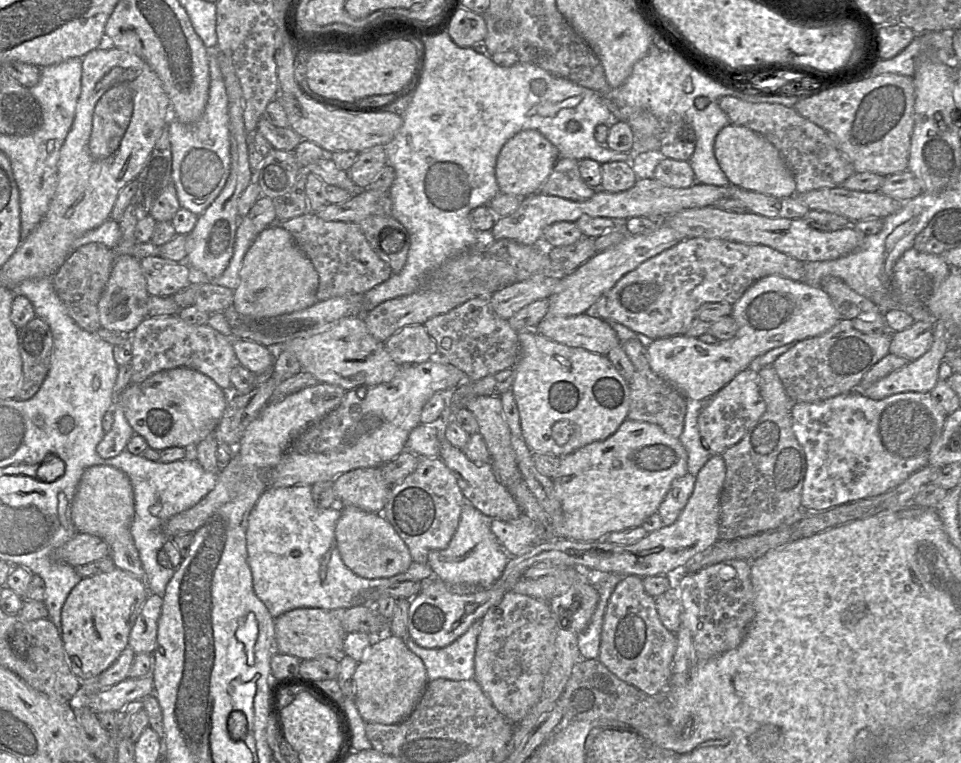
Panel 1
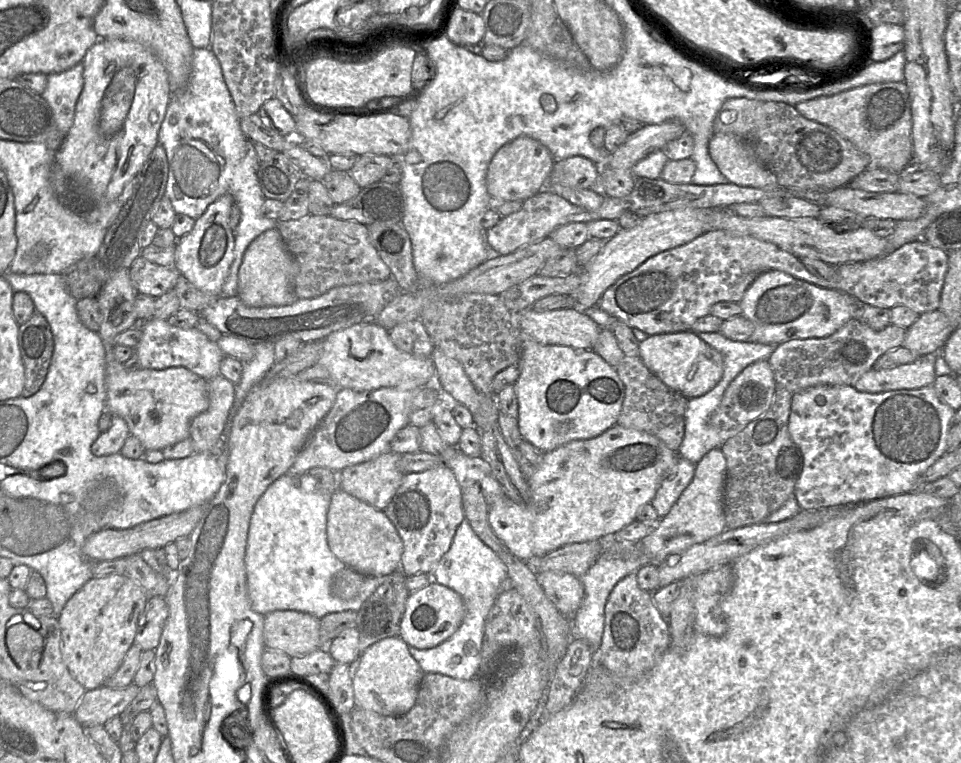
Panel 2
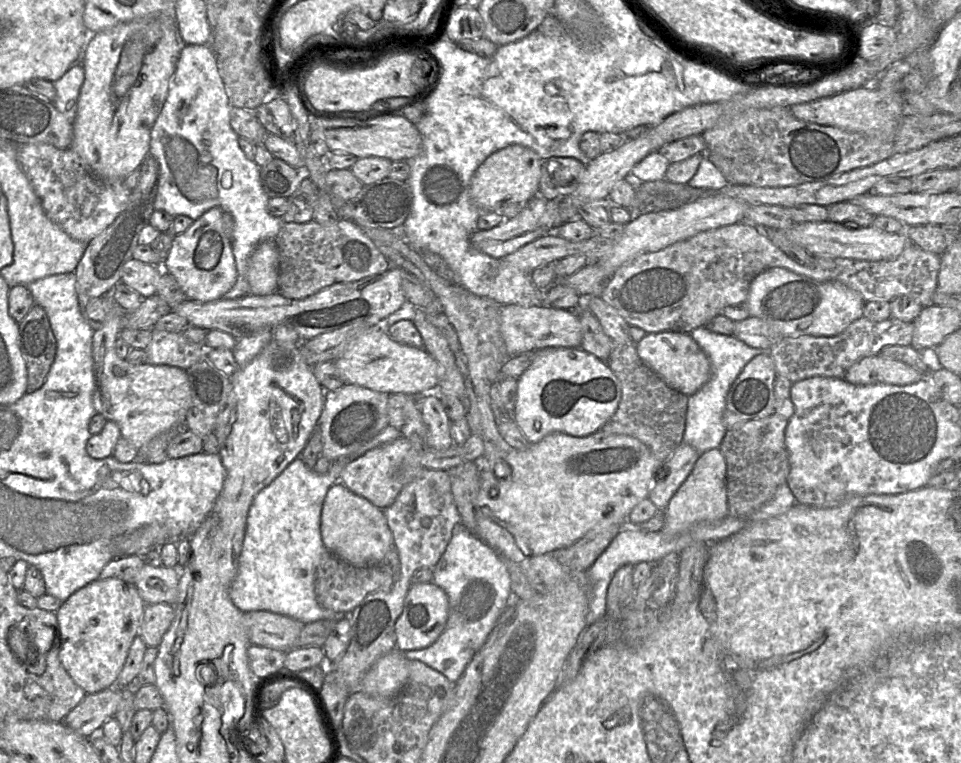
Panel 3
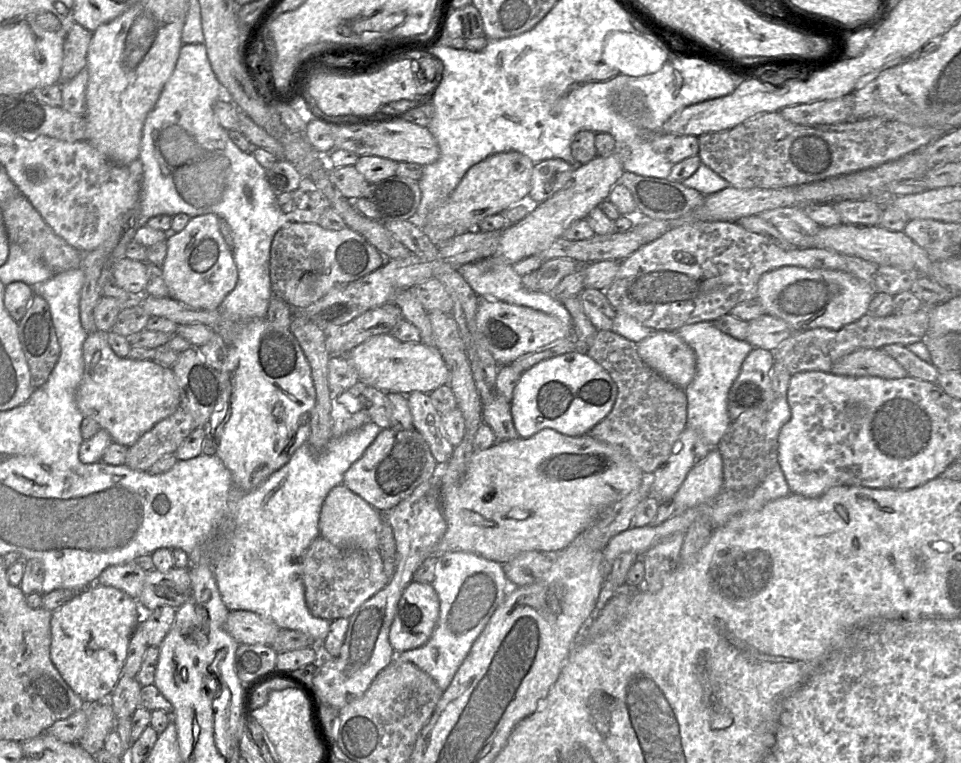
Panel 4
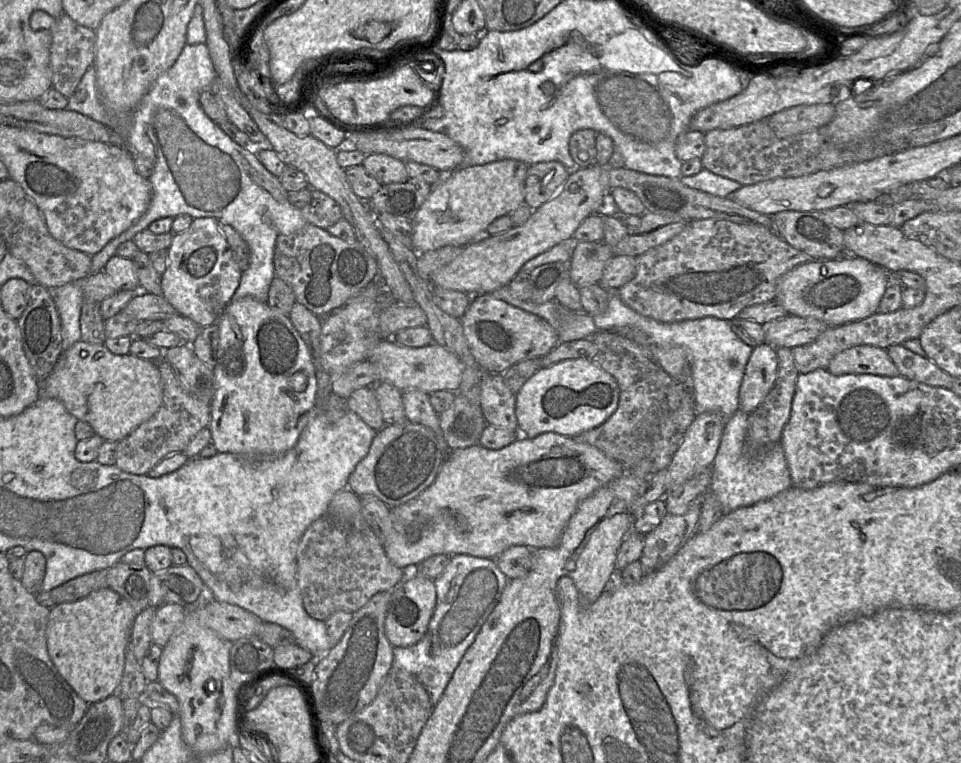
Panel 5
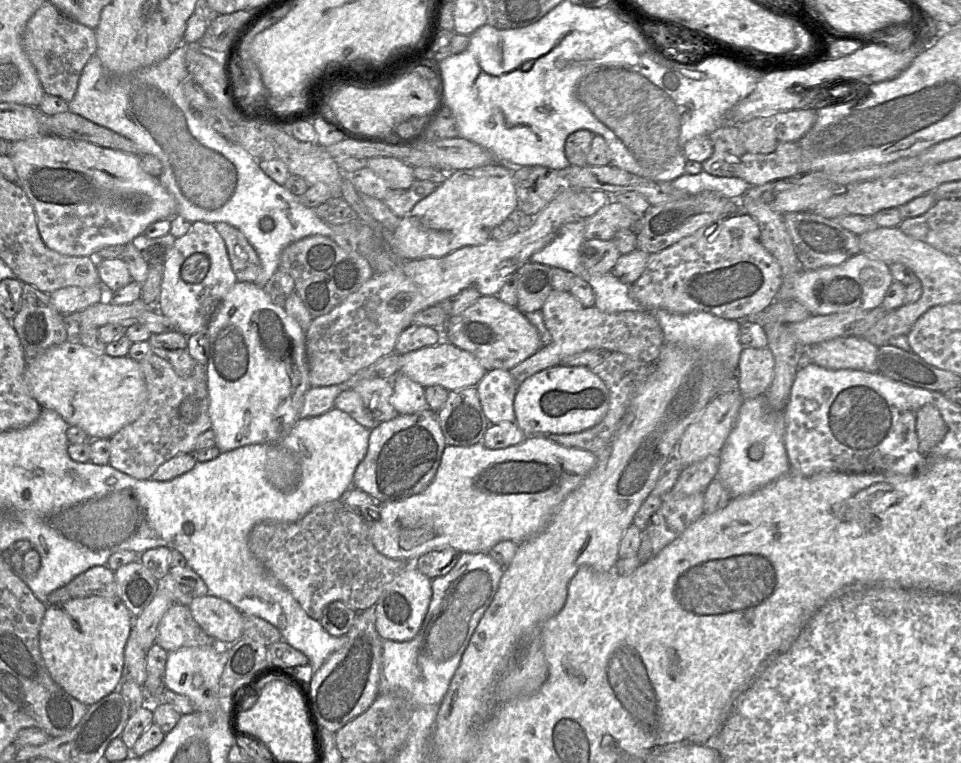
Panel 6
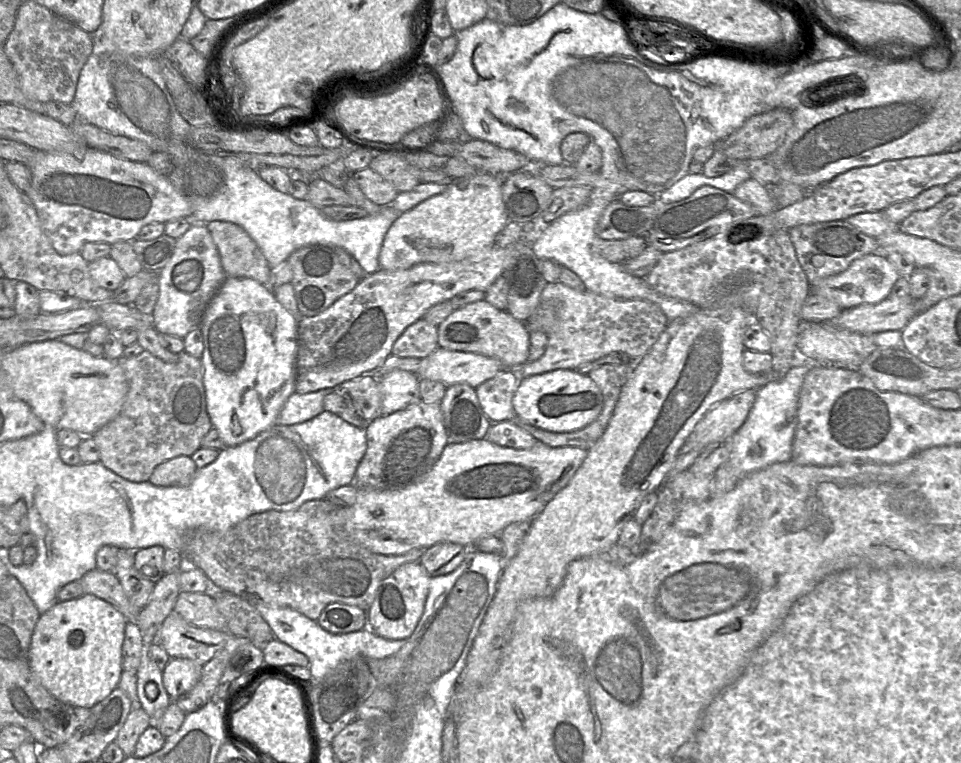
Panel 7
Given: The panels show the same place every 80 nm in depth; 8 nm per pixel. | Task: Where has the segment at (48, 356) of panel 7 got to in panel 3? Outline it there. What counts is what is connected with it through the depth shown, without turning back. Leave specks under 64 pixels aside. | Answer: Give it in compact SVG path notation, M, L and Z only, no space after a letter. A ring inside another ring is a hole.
M107 293L105 295L110 295L110 302L113 304L113 309L110 312L110 319L106 322L106 324L102 328L94 332L92 338L92 354L93 354L94 374L95 374L95 391L93 394L93 406L96 410L96 413L102 414L108 421L111 420L116 422L120 428L121 437L127 439L134 445L136 449L139 449L156 435L166 432L175 427L185 426L187 411L191 406L191 388L186 374L186 370L182 368L168 366L168 365L153 365L146 362L140 364L132 364L129 363L126 359L120 359L118 357L115 349L115 343L117 338L120 337L121 331L123 330L122 316L124 315L125 310L115 301L111 293Z

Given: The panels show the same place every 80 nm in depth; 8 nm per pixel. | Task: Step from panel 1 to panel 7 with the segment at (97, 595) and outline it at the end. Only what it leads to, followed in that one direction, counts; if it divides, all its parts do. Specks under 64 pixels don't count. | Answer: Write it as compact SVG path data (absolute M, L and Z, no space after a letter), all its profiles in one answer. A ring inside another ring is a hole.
M92 594L57 602L35 626L29 650L31 668L56 699L91 709L119 685L127 622L114 606Z

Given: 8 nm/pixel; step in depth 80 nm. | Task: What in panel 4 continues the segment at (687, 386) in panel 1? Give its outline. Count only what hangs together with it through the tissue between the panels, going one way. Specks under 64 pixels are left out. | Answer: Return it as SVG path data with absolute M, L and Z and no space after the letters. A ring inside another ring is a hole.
M783 266L761 276L756 300L765 315L782 319L793 332L804 332L815 328L843 328L868 312L874 295L866 282L843 271ZM654 332L637 343L637 352L650 368L682 389L694 379L695 353L675 332Z

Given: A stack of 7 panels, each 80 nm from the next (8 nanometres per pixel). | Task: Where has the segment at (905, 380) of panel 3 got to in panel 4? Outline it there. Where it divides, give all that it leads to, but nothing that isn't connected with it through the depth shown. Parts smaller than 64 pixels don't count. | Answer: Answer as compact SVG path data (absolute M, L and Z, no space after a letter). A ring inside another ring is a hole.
M859 349L834 363L831 374L849 377L879 377L901 379L907 377L904 368L882 349Z

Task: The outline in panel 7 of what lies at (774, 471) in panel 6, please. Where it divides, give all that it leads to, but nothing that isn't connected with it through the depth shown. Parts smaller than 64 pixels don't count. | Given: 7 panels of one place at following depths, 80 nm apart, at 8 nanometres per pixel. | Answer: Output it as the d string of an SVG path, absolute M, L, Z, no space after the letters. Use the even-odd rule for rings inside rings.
M796 349L793 367L781 380L775 380L756 389L756 399L743 425L730 438L731 452L728 461L740 473L740 479L752 472L764 469L772 464L792 460L792 446L797 425L797 411L799 405L799 393L805 371L817 365L811 358ZM754 447L759 448L758 455L752 452Z

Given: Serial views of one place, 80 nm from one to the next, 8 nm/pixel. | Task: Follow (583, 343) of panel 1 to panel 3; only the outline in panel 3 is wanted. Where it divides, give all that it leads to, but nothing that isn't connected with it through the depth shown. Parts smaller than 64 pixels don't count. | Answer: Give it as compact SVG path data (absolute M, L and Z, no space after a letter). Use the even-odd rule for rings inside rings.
M502 305L500 319L501 333L510 357L545 348L580 348L582 342L581 324L575 310Z

